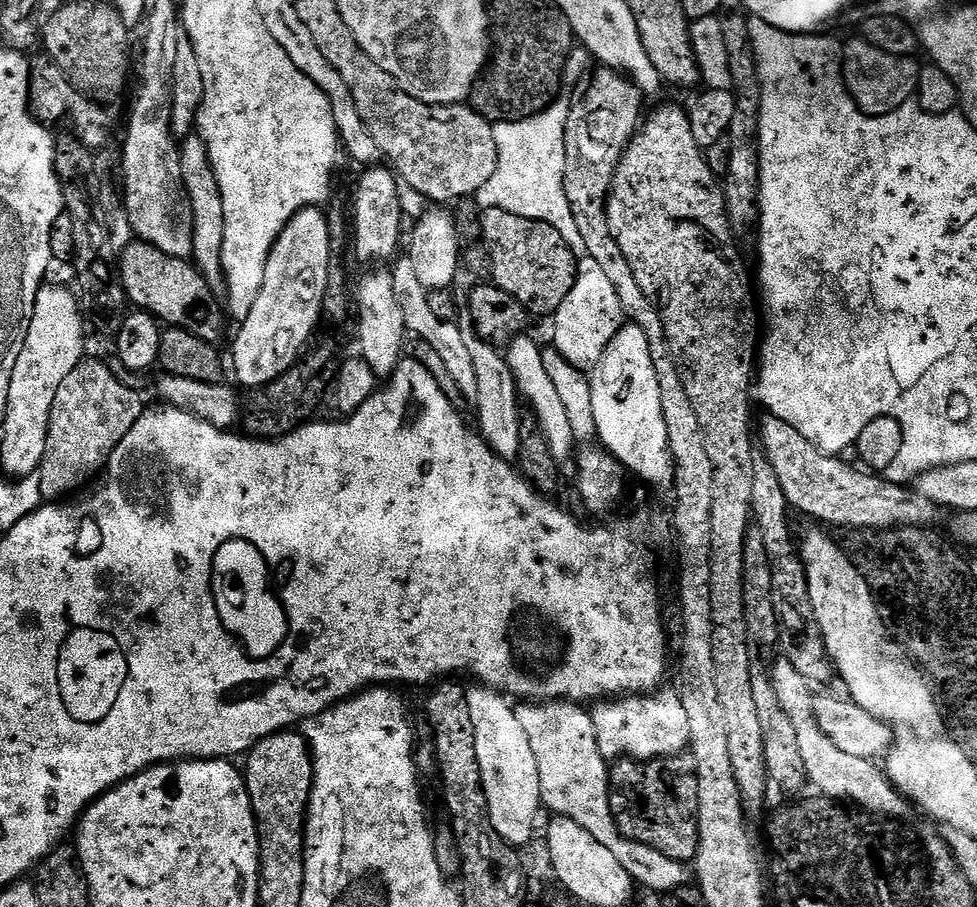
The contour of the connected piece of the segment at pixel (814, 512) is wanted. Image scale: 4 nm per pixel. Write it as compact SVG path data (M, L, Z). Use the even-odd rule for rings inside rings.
M764 414L761 420L759 417L758 444L770 458L770 466L774 466L778 482L782 482L789 505L812 520L847 530L928 530L942 516L940 507L925 496L919 496L891 479L883 480L880 477L883 475L869 474L859 467L851 468L839 455L818 450L814 442L802 438L794 426L777 416Z

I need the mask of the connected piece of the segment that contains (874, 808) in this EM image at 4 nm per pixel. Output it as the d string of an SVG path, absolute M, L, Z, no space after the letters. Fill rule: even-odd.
M783 658L773 659L770 664L772 685L778 694L778 702L782 710L794 722L794 731L798 734L798 747L802 753L802 762L806 762L806 774L808 783L814 789L817 788L821 797L833 802L843 802L848 806L868 812L881 812L884 818L900 818L910 809L910 804L901 796L892 781L888 779L885 769L876 760L866 758L854 758L845 751L838 750L822 732L822 727L816 720L817 698L812 697L813 685L808 683L798 670L794 670L794 662ZM880 766L880 768L879 768ZM865 808L865 809L864 809Z

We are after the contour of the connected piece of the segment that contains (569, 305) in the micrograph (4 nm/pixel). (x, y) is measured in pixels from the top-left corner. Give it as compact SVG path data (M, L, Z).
M583 257L577 263L577 277L565 302L554 313L554 344L562 353L563 358L573 367L568 372L568 388L566 387L566 403L570 414L570 426L581 441L593 439L594 425L592 423L592 385L589 377L580 372L593 373L600 365L609 343L615 337L618 323L614 320L615 309L612 307L614 286L610 278L603 273L602 266L588 257Z

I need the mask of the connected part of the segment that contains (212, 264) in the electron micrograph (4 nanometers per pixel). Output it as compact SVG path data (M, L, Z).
M193 134L183 141L180 147L180 161L182 162L182 182L188 191L190 206L194 214L194 263L210 282L223 281L224 215L222 214L222 190L218 190L218 177L214 174L214 162L210 160L208 148L200 135Z

